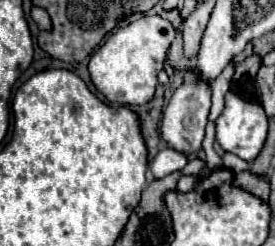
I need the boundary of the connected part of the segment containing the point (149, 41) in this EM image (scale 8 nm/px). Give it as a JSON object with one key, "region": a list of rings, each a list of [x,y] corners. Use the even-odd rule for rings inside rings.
{"region":[[[142,16],[126,28],[118,28],[90,56],[88,72],[94,86],[110,100],[124,106],[146,104],[158,86],[158,72],[164,66],[166,54],[174,40],[174,26],[160,16]]]}

